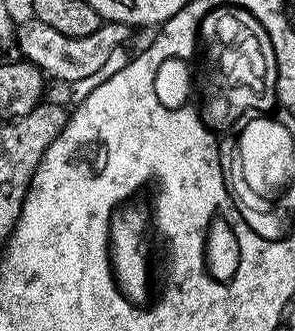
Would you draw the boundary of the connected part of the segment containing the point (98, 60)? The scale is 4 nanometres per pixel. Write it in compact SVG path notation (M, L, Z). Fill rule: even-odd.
M33 17L27 19L27 23L19 22L16 27L16 44L18 43L18 49L23 54L21 56L25 62L39 67L43 75L51 80L59 79L63 85L83 80L97 72L108 59L108 53L116 46L125 44L126 38L132 35L131 28L125 23L106 21L100 29L96 29L96 33L88 33L88 37L68 37L52 29L52 25L44 25L44 21Z

